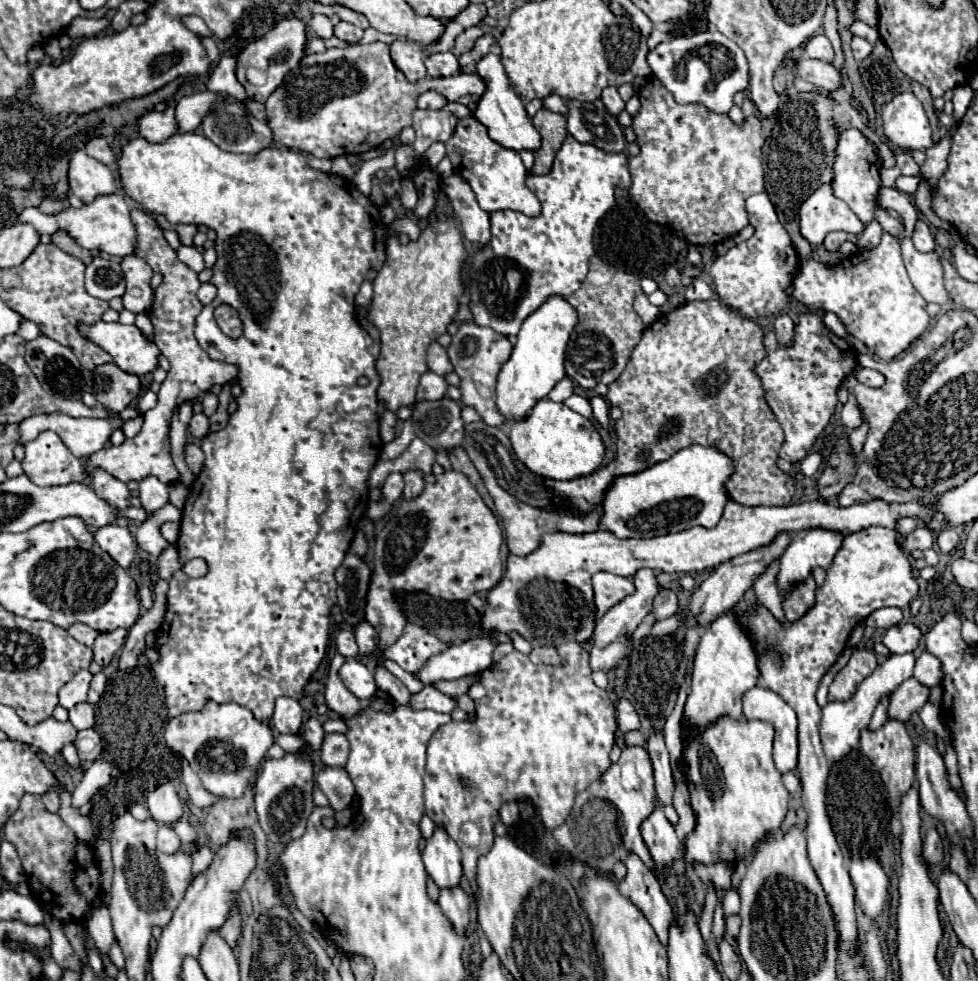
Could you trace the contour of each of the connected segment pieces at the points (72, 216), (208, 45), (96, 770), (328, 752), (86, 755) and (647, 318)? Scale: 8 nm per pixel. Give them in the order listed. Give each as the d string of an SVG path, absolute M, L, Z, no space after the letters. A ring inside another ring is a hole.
M110 194L110 196L98 196L94 202L84 204L80 208L72 208L66 206L62 212L58 214L44 214L38 208L26 208L20 216L18 222L28 222L36 228L36 232L42 234L56 234L58 230L66 232L70 238L76 240L78 246L86 248L86 250L100 250L104 254L112 254L112 256L128 256L134 252L134 240L136 240L136 232L134 232L134 224L130 220L130 208L124 200L122 194Z
M200 36L200 38L202 38L202 44L204 44L204 48L206 48L208 58L212 60L212 64L216 64L218 58L220 58L220 50L218 50L216 38L206 38L206 36Z
M96 760L88 768L88 772L84 774L84 778L76 786L76 790L72 792L72 806L74 808L84 806L98 790L102 790L110 782L110 772L112 772L112 764L108 760L104 760L104 762Z
M326 734L322 748L320 748L320 758L326 766L344 766L350 754L350 744L344 734Z
M94 728L80 730L76 740L74 740L74 746L78 750L80 760L94 762L100 756L100 752L102 752L102 738L98 736L98 732Z
M638 294L636 296L636 302L634 302L634 310L638 312L638 316L642 318L642 322L646 326L650 326L658 316L660 316L660 308L658 306L652 306L646 298L646 294Z

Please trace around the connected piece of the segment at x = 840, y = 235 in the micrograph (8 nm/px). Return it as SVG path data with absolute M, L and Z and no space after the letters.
M830 232L826 238L824 238L824 246L826 250L838 250L842 242L848 240L848 234L846 232Z

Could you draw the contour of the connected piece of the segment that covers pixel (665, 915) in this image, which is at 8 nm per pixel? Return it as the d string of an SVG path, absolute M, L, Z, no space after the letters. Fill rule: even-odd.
M628 854L624 864L628 868L628 874L618 884L620 894L628 896L644 912L646 920L658 934L658 940L666 946L668 944L668 926L674 915L656 876L634 854ZM654 920L663 920L663 922L654 922Z

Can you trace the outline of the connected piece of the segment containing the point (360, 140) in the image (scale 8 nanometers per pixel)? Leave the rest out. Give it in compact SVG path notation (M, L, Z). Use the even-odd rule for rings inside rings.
M384 42L356 44L346 48L330 48L324 54L304 56L300 66L286 74L284 84L266 100L268 126L274 130L274 140L286 148L308 152L316 158L334 158L350 152L366 152L380 146L384 140L400 134L402 128L412 124L412 112L416 110L416 98L434 88L450 102L472 106L486 92L486 82L478 74L458 74L450 78L422 78L408 82L404 74L390 60L390 48Z

